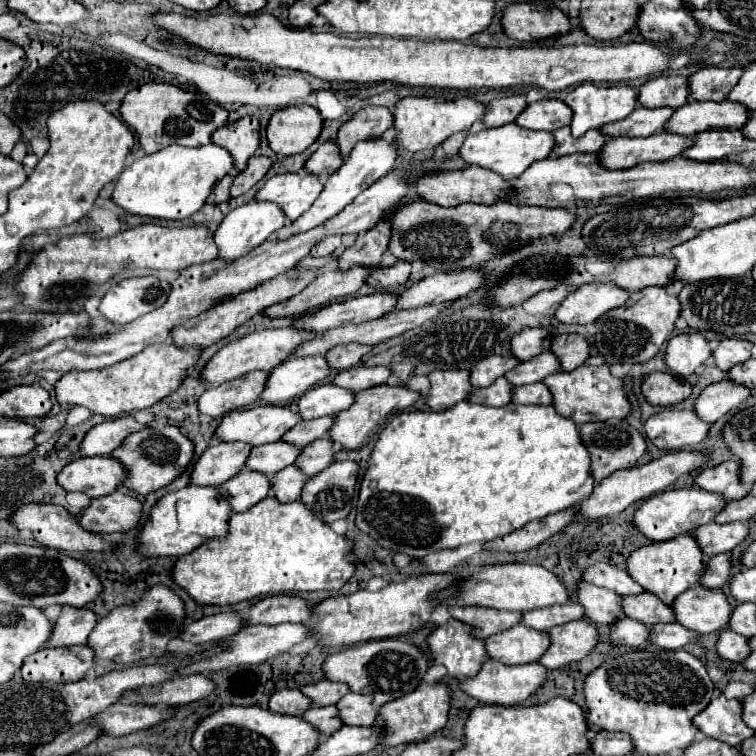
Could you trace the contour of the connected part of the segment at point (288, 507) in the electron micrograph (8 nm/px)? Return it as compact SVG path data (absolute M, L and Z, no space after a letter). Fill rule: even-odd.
M267 497L249 511L231 515L227 539L211 539L211 543L205 543L199 551L179 557L173 567L173 579L201 605L231 605L273 593L339 591L355 573L355 563L349 559L351 553L353 541L345 535L337 535L327 523L315 517L305 503L279 503L275 497Z

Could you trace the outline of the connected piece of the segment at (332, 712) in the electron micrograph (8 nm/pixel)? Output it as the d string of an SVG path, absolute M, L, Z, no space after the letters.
M327 705L327 707L311 707L303 719L307 719L311 725L315 725L321 733L325 733L325 737L333 735L335 731L339 731L343 727L343 721L339 717L339 709L335 705Z

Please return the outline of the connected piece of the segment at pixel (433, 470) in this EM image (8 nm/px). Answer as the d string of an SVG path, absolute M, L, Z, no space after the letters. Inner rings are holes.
M469 401L457 403L455 407L449 407L445 411L409 411L409 413L399 413L395 415L389 425L383 429L383 433L379 435L373 453L371 453L371 465L363 477L361 483L361 491L359 491L359 501L357 501L357 519L355 525L369 533L375 541L379 541L383 547L397 551L397 553L407 553L415 559L423 559L435 551L443 551L443 549L455 549L467 543L475 543L475 541L491 541L497 537L505 537L513 531L517 531L519 527L527 525L529 521L535 519L543 519L551 513L557 513L561 509L573 507L581 501L585 501L595 487L595 479L591 475L591 457L589 451L585 447L585 443L581 441L579 435L579 427L575 423L571 423L571 419L559 415L555 411L555 407L545 407L545 405L517 405L517 403L509 403L505 407L487 407L487 405L475 405Z

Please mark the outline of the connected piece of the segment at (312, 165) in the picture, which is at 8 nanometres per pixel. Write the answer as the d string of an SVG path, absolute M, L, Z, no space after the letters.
M327 141L327 143L319 145L319 149L307 159L305 169L313 175L327 177L327 175L335 173L341 165L343 165L343 157L339 155L339 149L335 147L333 141Z

